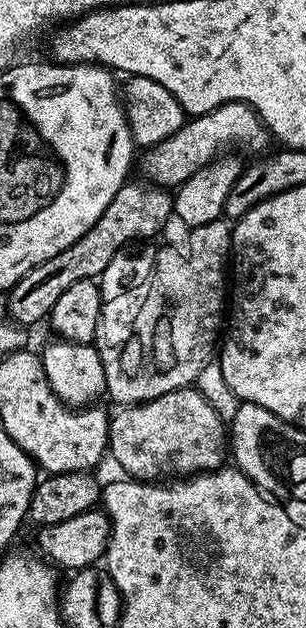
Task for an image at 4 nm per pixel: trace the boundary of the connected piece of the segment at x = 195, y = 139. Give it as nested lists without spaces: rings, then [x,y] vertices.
[[[226,103],[204,115],[188,118],[183,127],[173,133],[173,137],[161,141],[155,147],[146,148],[141,155],[144,175],[142,178],[157,187],[178,189],[182,183],[189,181],[189,177],[193,177],[193,173],[226,156],[226,151],[231,146],[263,153],[268,150],[267,139],[269,140],[269,132],[254,107],[247,103]]]

